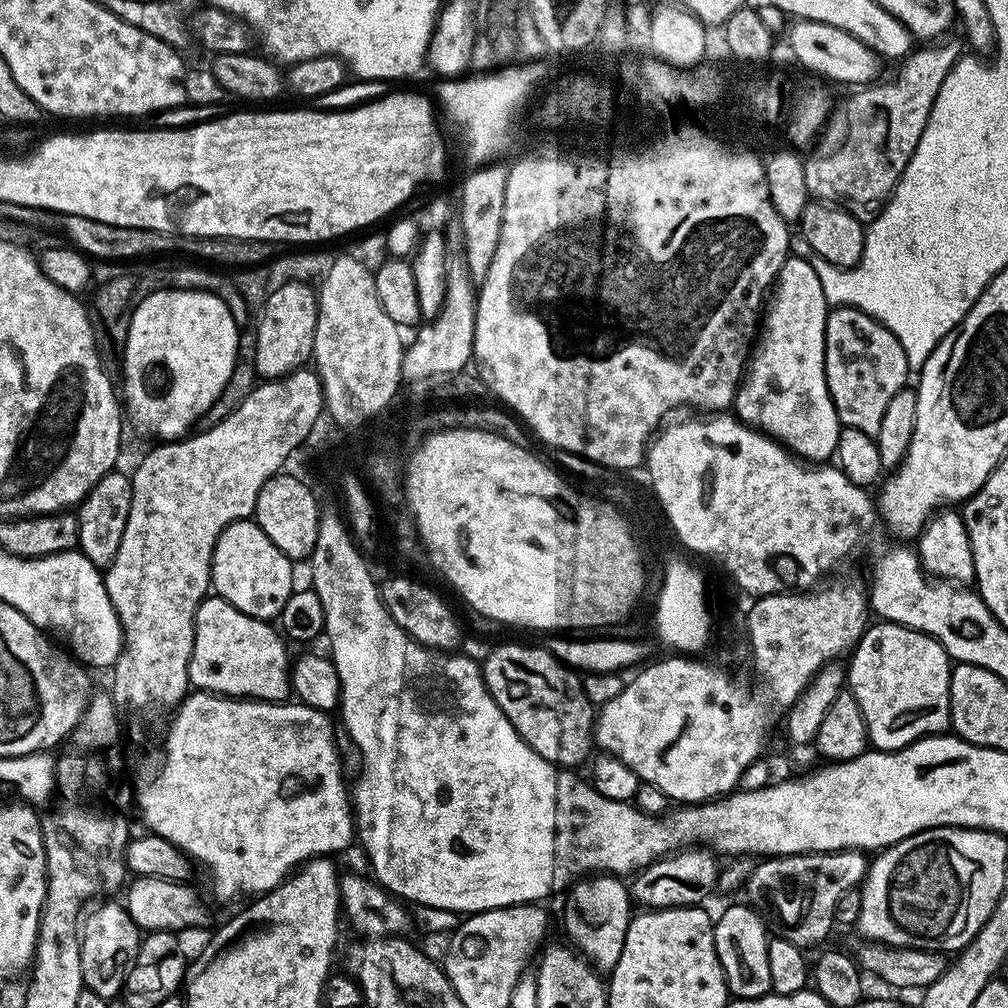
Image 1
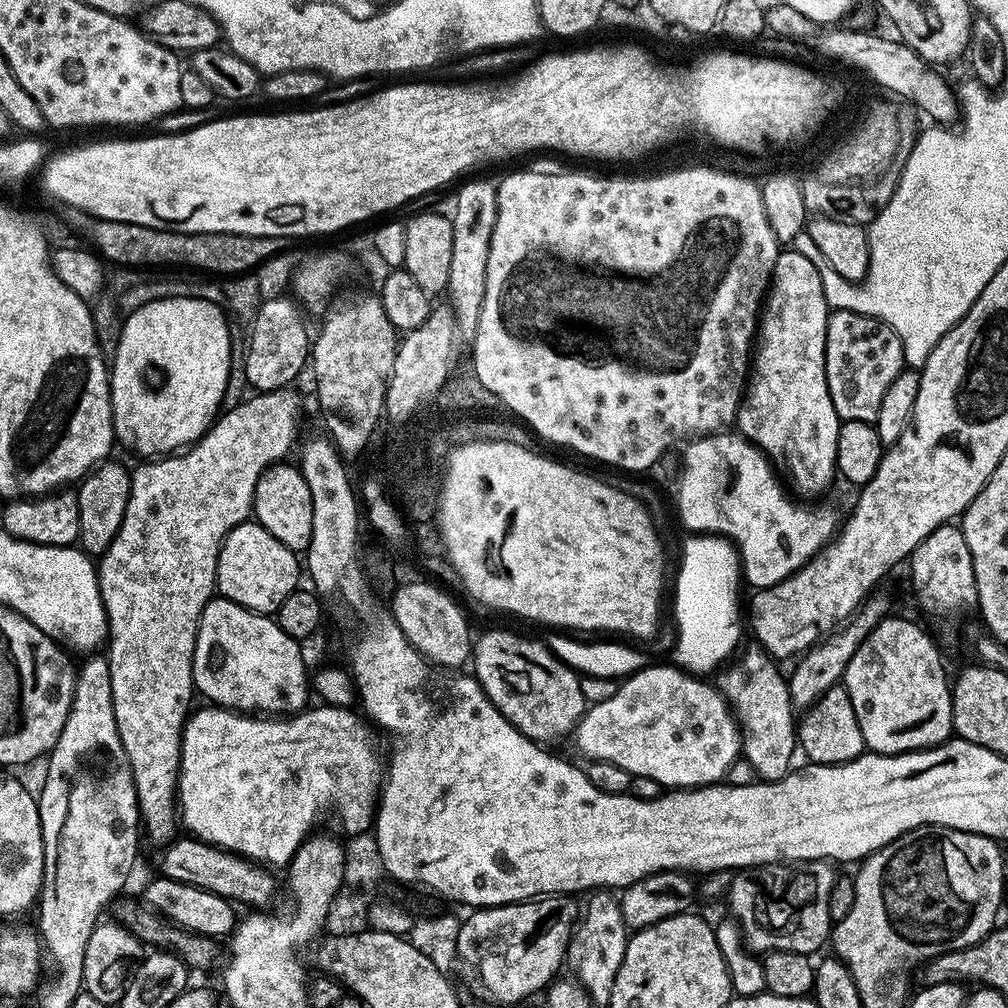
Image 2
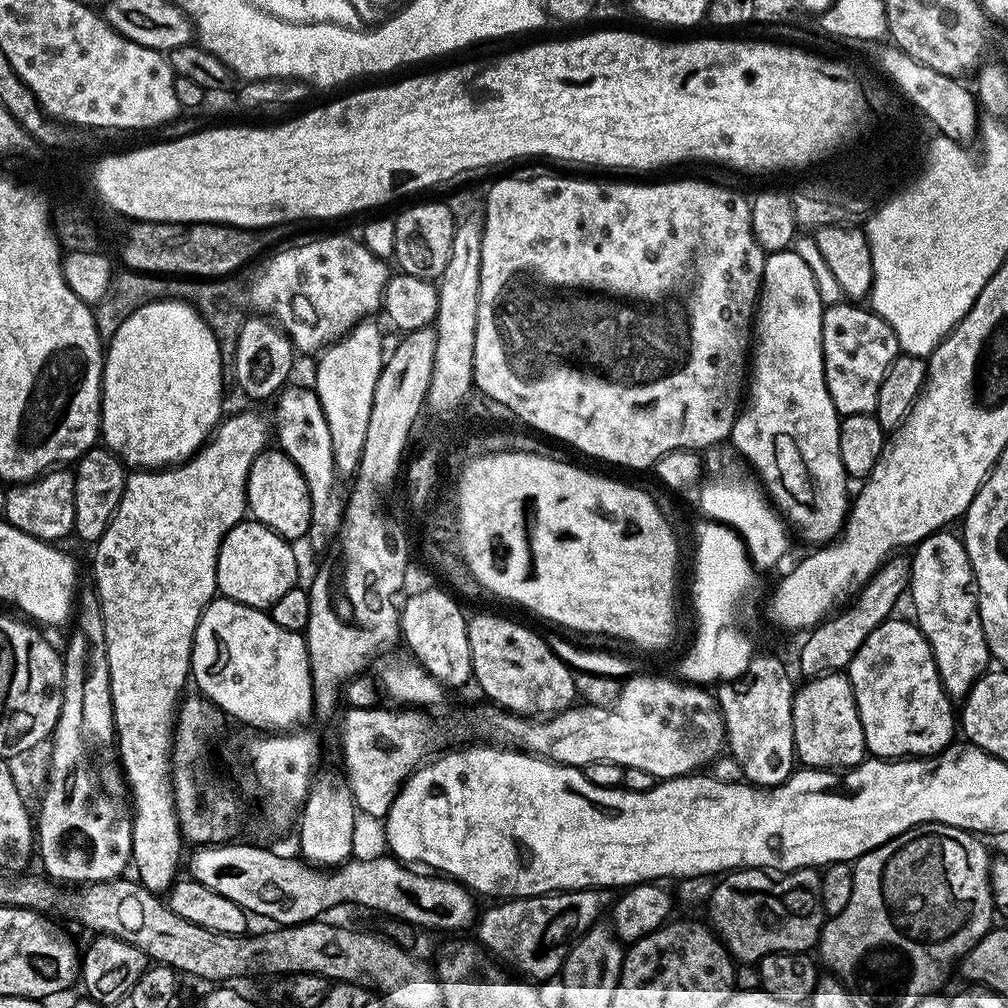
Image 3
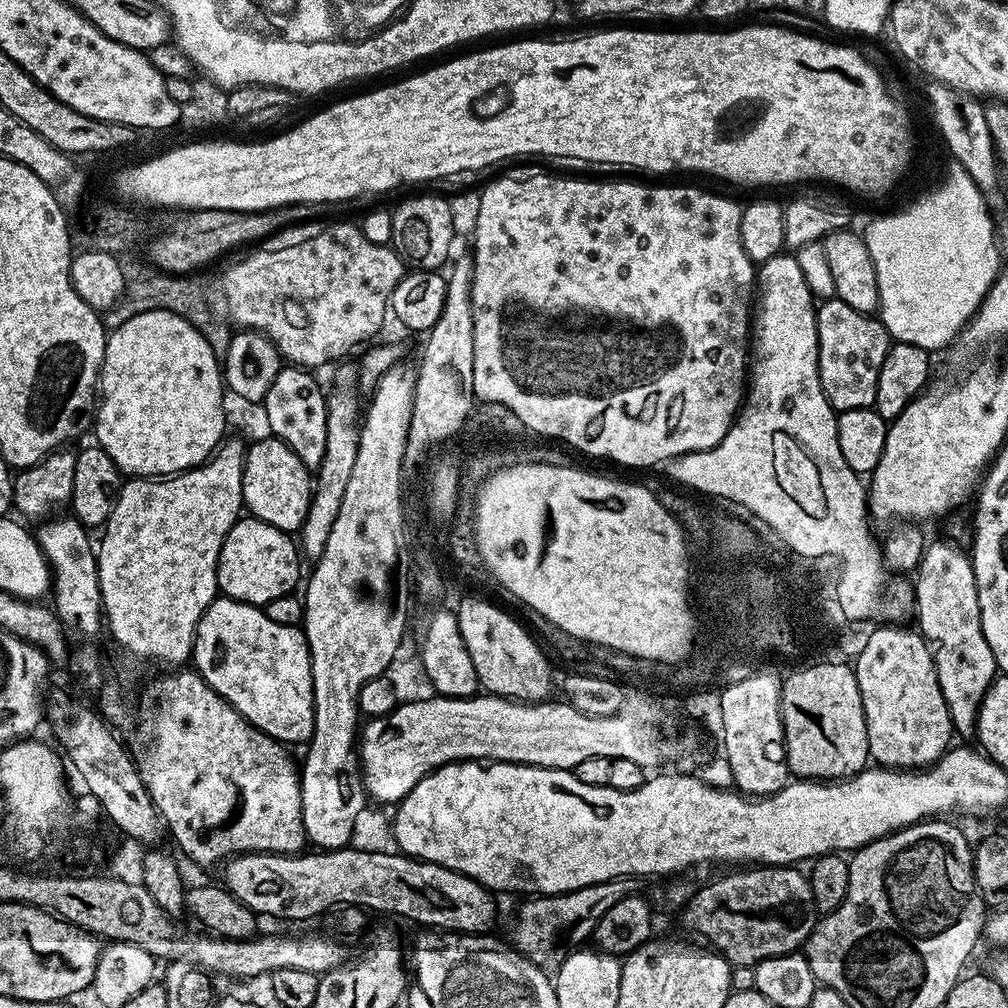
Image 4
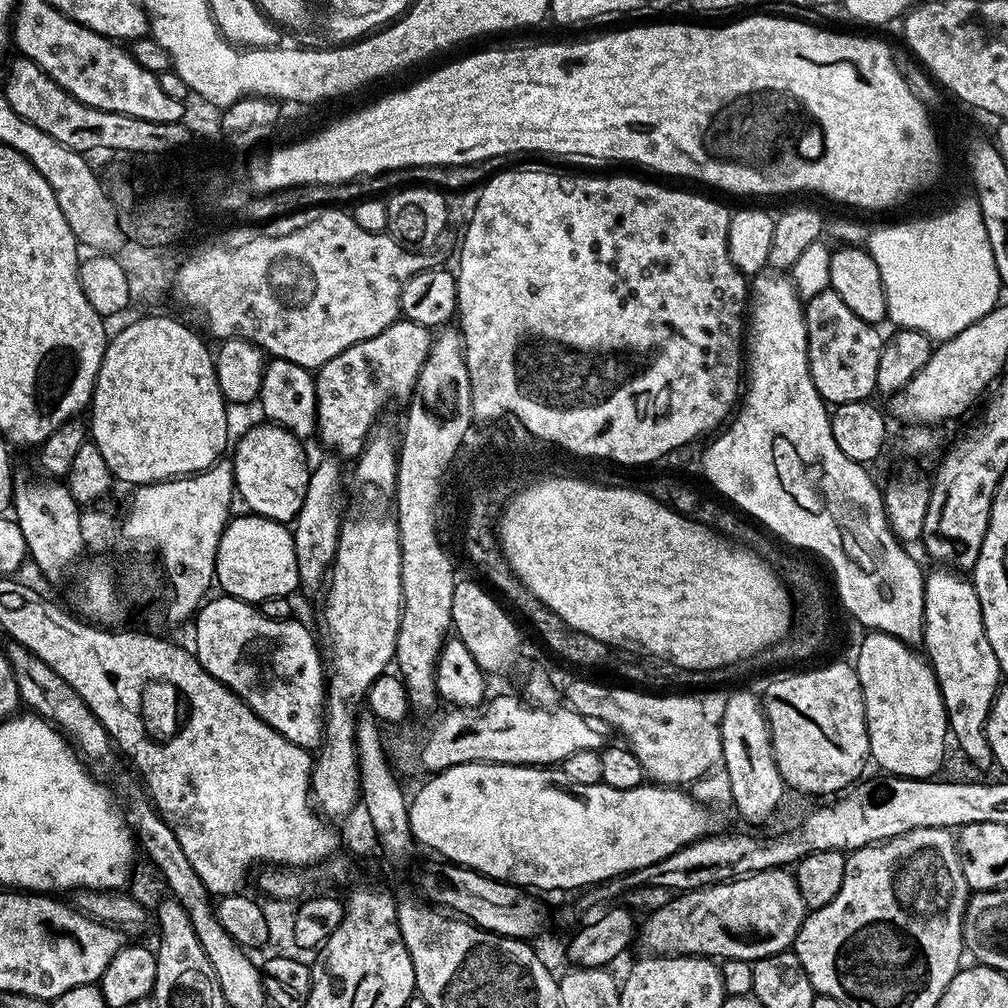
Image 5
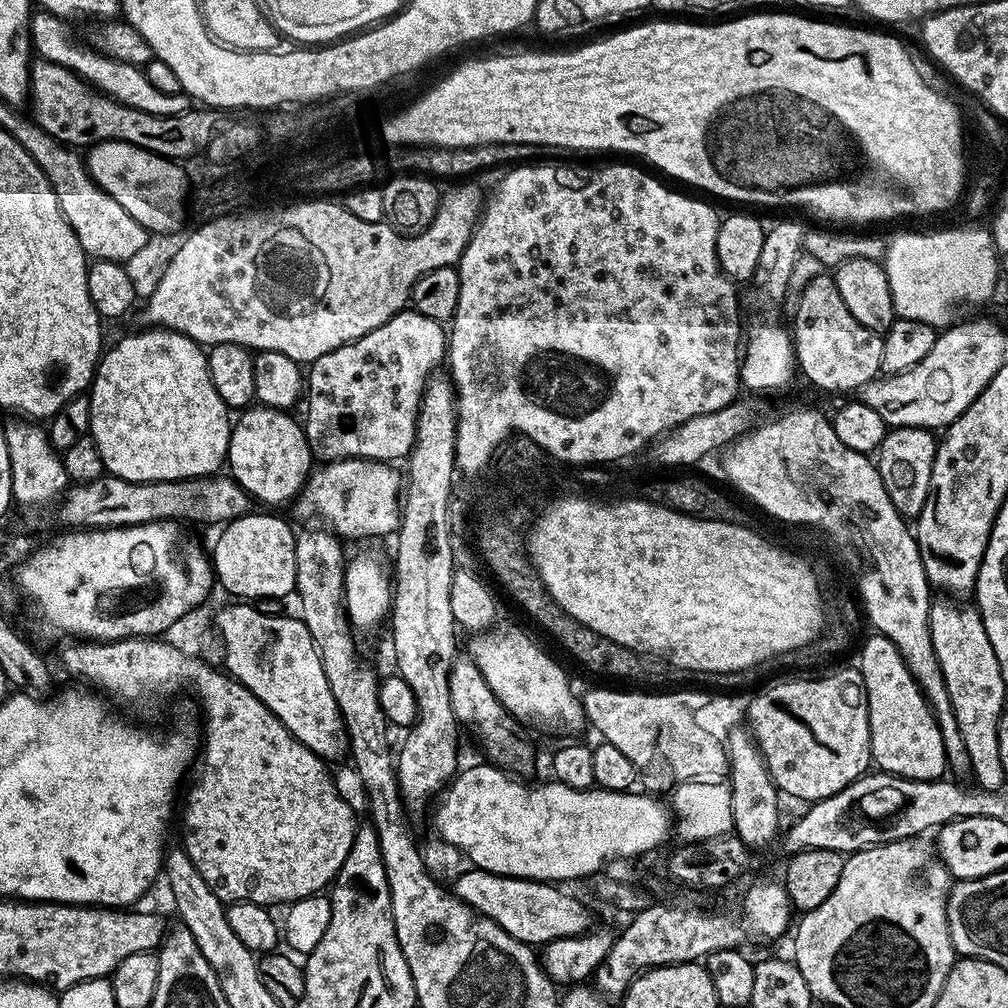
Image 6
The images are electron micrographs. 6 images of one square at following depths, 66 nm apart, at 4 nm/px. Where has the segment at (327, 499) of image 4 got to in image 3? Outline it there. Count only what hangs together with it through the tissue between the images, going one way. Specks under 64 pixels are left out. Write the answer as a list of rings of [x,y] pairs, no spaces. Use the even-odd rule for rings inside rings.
[[[361,322],[353,326],[345,336],[328,345],[319,353],[316,364],[316,381],[314,387],[322,402],[322,410],[326,414],[326,426],[330,426],[330,443],[334,445],[334,466],[337,477],[355,477],[360,469],[362,446],[366,446],[366,426],[370,426],[370,410],[374,406],[374,388],[378,386],[380,371],[384,369],[386,347],[380,328],[373,322]]]

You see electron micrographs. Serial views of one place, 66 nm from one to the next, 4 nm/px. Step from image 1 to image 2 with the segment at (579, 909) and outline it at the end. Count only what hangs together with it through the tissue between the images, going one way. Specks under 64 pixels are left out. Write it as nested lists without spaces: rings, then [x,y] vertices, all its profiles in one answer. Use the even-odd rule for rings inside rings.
[[[596,890],[582,904],[576,926],[568,943],[567,967],[572,967],[571,975],[581,984],[593,1005],[607,1005],[614,990],[614,978],[618,978],[618,966],[626,958],[626,946],[630,929],[624,924],[619,899],[611,891]],[[592,896],[592,897],[591,897]]]

